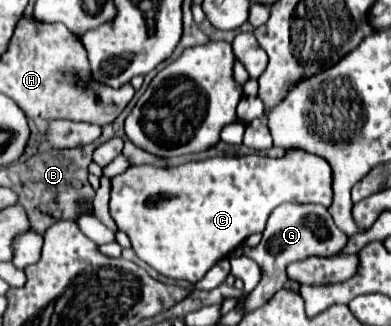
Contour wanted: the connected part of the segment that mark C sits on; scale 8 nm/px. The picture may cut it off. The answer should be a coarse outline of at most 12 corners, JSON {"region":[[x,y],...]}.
{"region":[[305,150],[111,178],[111,216],[197,284],[283,202],[331,204]]}

